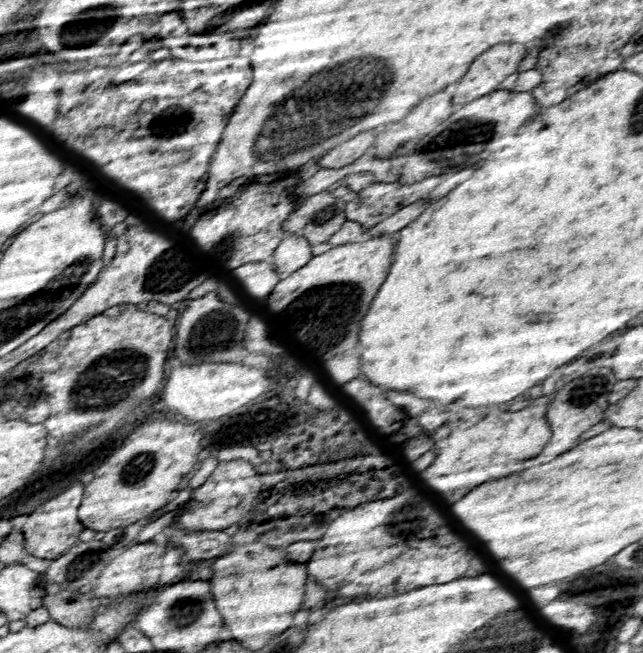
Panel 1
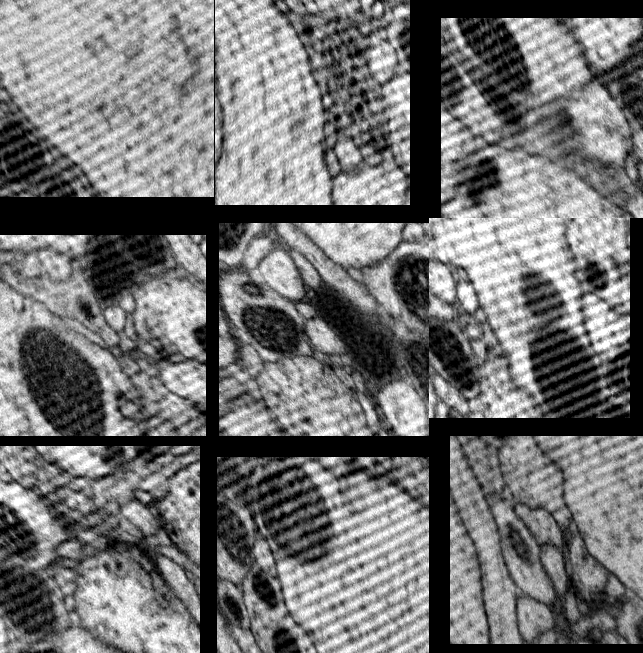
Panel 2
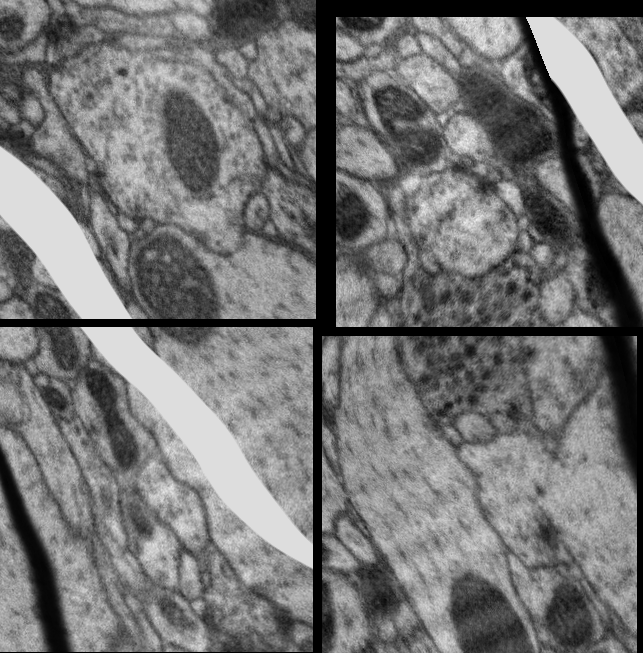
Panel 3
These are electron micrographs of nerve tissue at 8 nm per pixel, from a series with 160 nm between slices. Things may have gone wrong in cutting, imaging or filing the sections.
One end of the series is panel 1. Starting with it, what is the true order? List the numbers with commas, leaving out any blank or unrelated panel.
1, 3, 2

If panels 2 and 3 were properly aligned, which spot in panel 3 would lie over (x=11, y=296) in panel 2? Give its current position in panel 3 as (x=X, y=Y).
(x=120, y=39)

